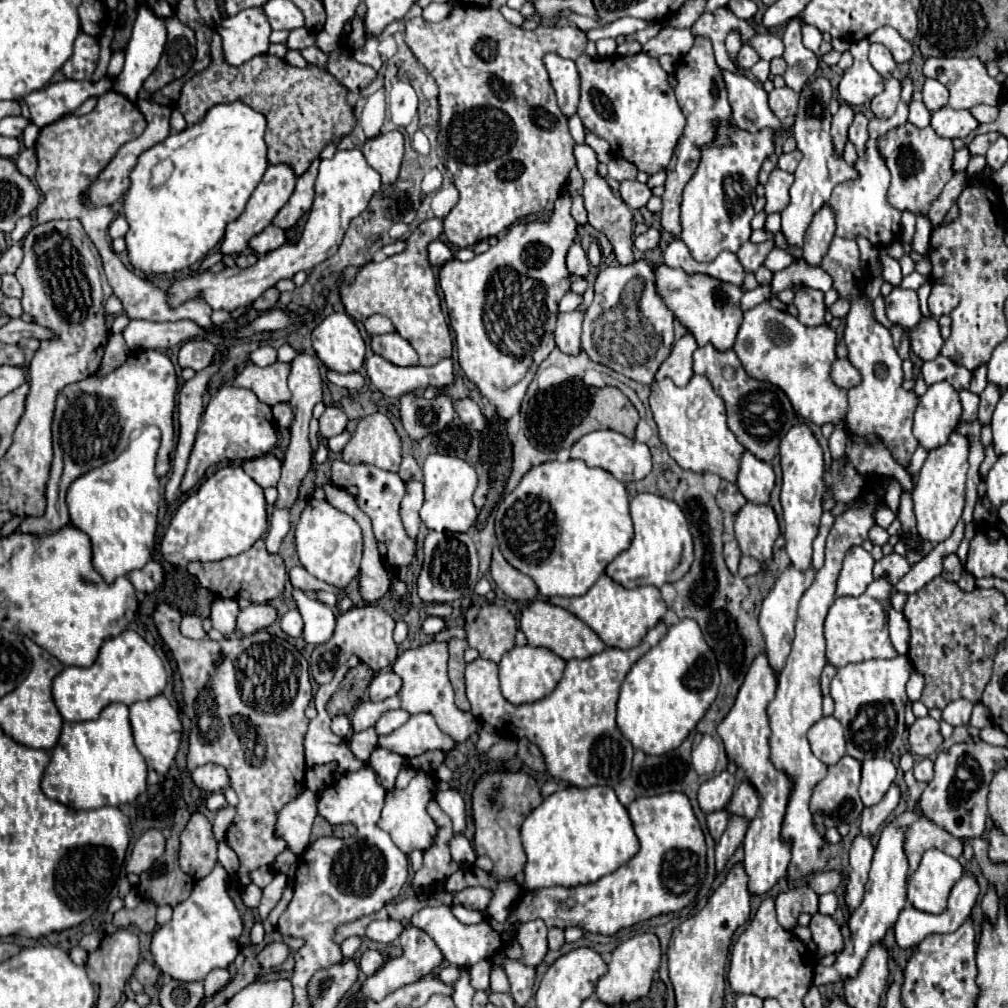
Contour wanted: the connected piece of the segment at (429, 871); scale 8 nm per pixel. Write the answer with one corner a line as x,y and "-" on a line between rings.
429,801
429,817
433,817
437,825
437,837
433,837
433,845
423,853
423,867
415,873
413,883
421,887
429,887
435,881
441,881
447,875
453,875
459,865
451,859
449,839
453,835
453,827
449,817
441,811
437,801

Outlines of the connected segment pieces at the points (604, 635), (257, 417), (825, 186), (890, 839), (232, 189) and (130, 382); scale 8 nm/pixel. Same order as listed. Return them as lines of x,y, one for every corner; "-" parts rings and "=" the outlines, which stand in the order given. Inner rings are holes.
601,575
595,585
579,597
551,597
553,605
559,605
573,615
577,615
583,623
587,623
607,647
619,647
619,649
631,649
635,647
647,629
651,629
657,621
663,619
667,607
661,599
661,593
655,585
641,585
635,589
625,589
623,585
615,583
611,577
=
223,385
205,407
197,439
187,463
187,471
181,481
181,491
189,491
197,485
197,481
205,475
207,467
219,463
223,459
253,459
269,453
275,447
275,427
271,407
261,403
257,395
249,389
237,389
231,385
=
813,77
799,95
799,111
793,123
793,137
797,141
797,149
803,153
803,159
795,171
795,183
791,185
791,203
781,211
781,231
791,245
803,245
803,235
811,223
811,217
825,205
831,197
835,185
855,179
857,173
849,167
833,147
831,139
831,83
825,77
=
903,811
899,817
891,819
883,827
879,841
877,841
877,847
875,847
873,865
871,865
871,871
869,871
869,881
865,885
863,903
853,911
853,917
849,919
851,941
845,945
845,949
839,953
837,961
831,967
823,967
823,965
815,967
813,983
817,987
825,985
825,983
843,981
847,977
855,977
859,967
861,967
861,961
865,959
865,955
869,951
869,947
873,943
879,943
885,937
887,929
897,921
899,913
903,911
905,901
907,901
905,885
907,885
907,871
909,871
909,863
907,863
907,855
905,855
903,845
905,845
905,833
913,825
915,819
917,819
917,815
913,811
=
243,101
217,103
205,113
205,117
199,123
187,125
187,129
179,133
171,133
165,141
141,153
135,169
129,175
131,185
123,201
125,219
129,223
125,241
127,241
129,261
133,263
135,269
141,269
143,273
155,273
155,275
175,273
201,261
211,249
219,245
219,241
225,235
225,227
243,213
251,193
259,185
269,165
267,145
263,139
265,127
267,127
265,117
259,111
245,105
-
161,159
171,159
175,165
175,171
167,183
153,187
151,169
=
153,349
131,351
127,361
107,375
93,375
93,377
87,377
73,385
65,385
65,389
61,389
61,393
57,395
57,407
55,407
55,417
53,417
53,447
55,447
55,455
61,457
61,461
59,461
61,465
65,459
65,469
51,469
51,475
47,481
47,491
45,491
45,501
47,501
45,513
41,517
25,519
17,527
17,531
43,535
43,533
51,533
51,531
67,525
69,513
67,513
67,505
61,499
63,499
67,487
71,485
71,481
103,463
115,459
121,453
121,447
127,447
129,433
137,427
157,425
159,431
163,433
163,473
167,473
170,470
170,453
173,451
173,435
175,435
175,431
173,431
175,393
177,393
177,377
175,377
173,363
165,353
153,351

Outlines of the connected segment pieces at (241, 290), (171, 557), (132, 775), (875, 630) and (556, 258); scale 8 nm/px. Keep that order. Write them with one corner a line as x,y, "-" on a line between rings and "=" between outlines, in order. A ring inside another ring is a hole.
359,149
337,151
333,159
323,159
319,165
319,175
315,181
315,201
309,211
309,219
305,223
303,235
295,241
295,245
283,245
263,257
253,267
247,269
223,269
219,273
203,271
185,279
175,279
165,295
169,297
169,305
177,307
193,297
205,299
213,309
233,311
237,307
251,305
261,293
273,287
279,279
291,279
297,271
309,271
333,253
337,253
341,239
347,231
347,225
353,217
363,213
371,201
371,197
381,189
381,177
375,169
371,169
=
223,467
207,477
197,491
191,491
179,505
161,541
163,557
179,567
189,561
221,561
253,547
267,533
267,503
263,487
241,467
=
107,705
99,719
85,723
65,721
59,743
51,749
51,763
43,773
41,789
71,809
99,809
103,805
131,803
147,787
147,765
133,743
129,707
=
875,579
863,595
835,599
825,619
827,661
831,665
839,669
847,663
861,663
869,659
893,659
899,655
891,643
889,625
887,625
891,591
893,591
893,585
887,579
=
561,195
555,201
555,209
547,221
515,223
487,253
477,255
471,261
451,259
439,271
439,285
445,295
449,323
453,327
459,365
467,379
473,381
479,391
489,399
493,409
503,419
511,419
525,397
525,391
541,365
541,361
555,349
553,329
557,319
557,303
569,291
569,271
565,257
569,247
577,241
577,221
569,213
569,197

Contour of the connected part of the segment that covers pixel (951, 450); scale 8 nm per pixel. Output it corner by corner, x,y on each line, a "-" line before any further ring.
957,431
949,435
949,441
937,449
931,449
913,489
913,505
917,517
917,531
921,539
939,543
945,541
957,521
961,519
965,507
965,481
969,469
969,439

